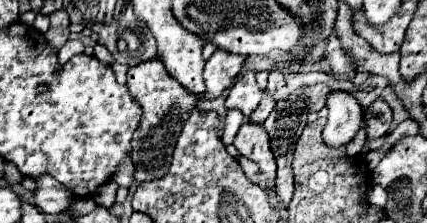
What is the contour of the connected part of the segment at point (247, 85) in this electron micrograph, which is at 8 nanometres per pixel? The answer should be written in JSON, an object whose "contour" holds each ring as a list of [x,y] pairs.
{"contour":[[[247,72],[245,76],[235,80],[235,84],[229,90],[229,96],[225,100],[225,106],[243,112],[243,116],[249,118],[257,110],[261,96],[263,96],[263,90],[255,82],[255,72]]]}

